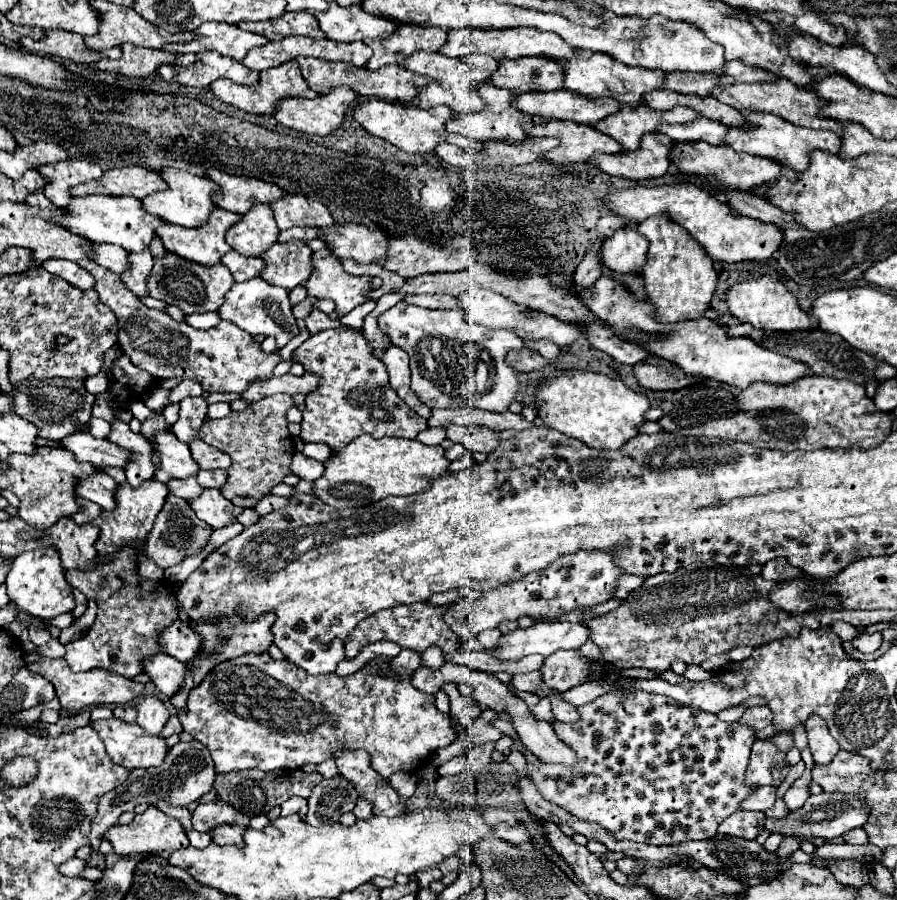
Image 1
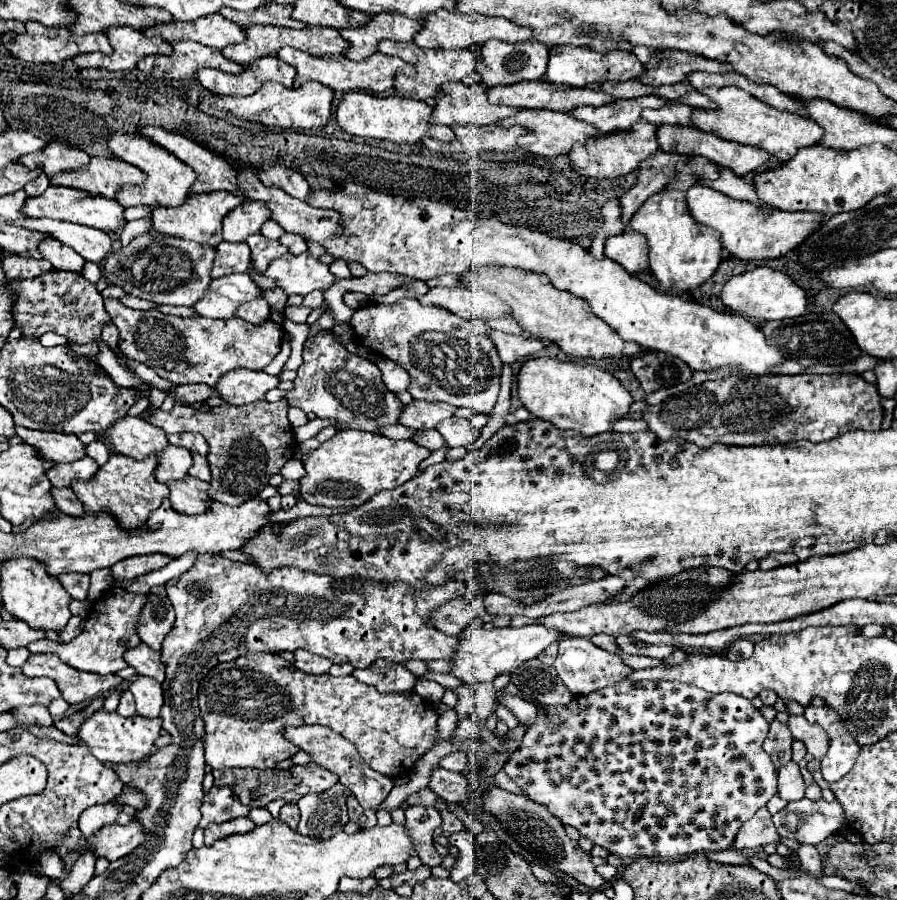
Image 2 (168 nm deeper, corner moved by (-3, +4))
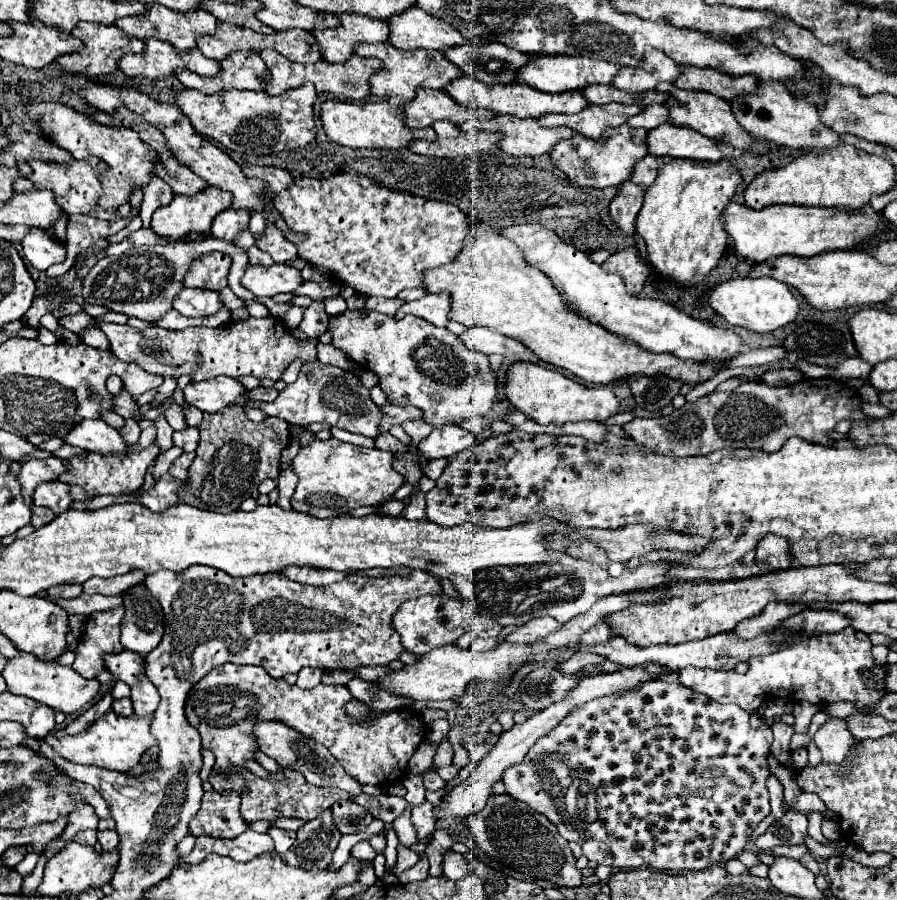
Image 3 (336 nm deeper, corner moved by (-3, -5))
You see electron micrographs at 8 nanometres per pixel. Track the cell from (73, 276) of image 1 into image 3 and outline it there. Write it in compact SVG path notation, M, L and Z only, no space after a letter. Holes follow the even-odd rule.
M32 227L20 245L24 259L38 271L46 271L50 265L62 263L66 257L66 249L60 247L44 229Z

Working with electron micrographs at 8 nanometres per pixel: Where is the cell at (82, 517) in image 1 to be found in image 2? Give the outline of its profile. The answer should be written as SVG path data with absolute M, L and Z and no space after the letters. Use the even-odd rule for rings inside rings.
M54 488L54 498L58 502L60 512L70 514L70 516L84 516L84 506L82 506L82 502L76 498L76 494L72 490Z

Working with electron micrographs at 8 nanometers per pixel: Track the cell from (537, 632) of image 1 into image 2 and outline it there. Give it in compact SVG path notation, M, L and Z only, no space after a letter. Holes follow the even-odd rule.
M528 624L522 628L466 628L462 634L458 634L462 640L462 648L458 648L458 654L452 658L454 670L452 674L464 680L466 684L478 684L478 682L492 682L498 674L512 674L524 660L536 658L544 648L564 638L558 630L550 630L542 624Z

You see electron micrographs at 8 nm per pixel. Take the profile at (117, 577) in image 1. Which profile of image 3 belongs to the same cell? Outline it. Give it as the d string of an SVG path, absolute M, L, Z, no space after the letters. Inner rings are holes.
M122 607L96 611L88 617L86 631L78 641L74 671L78 671L86 679L94 679L102 667L102 653L106 651L122 651L120 645L120 621L122 621Z

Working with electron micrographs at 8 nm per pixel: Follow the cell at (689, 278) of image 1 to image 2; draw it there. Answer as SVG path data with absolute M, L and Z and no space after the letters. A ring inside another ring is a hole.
M690 158L682 170L678 170L678 182L674 186L654 194L642 204L642 210L634 214L634 222L630 222L634 232L646 236L650 246L650 270L656 276L660 288L664 292L676 290L678 294L686 294L690 290L700 288L722 262L722 244L714 230L698 226L694 218L690 218L686 210L686 190L698 182L698 178L714 178L718 176L718 166L704 158Z

